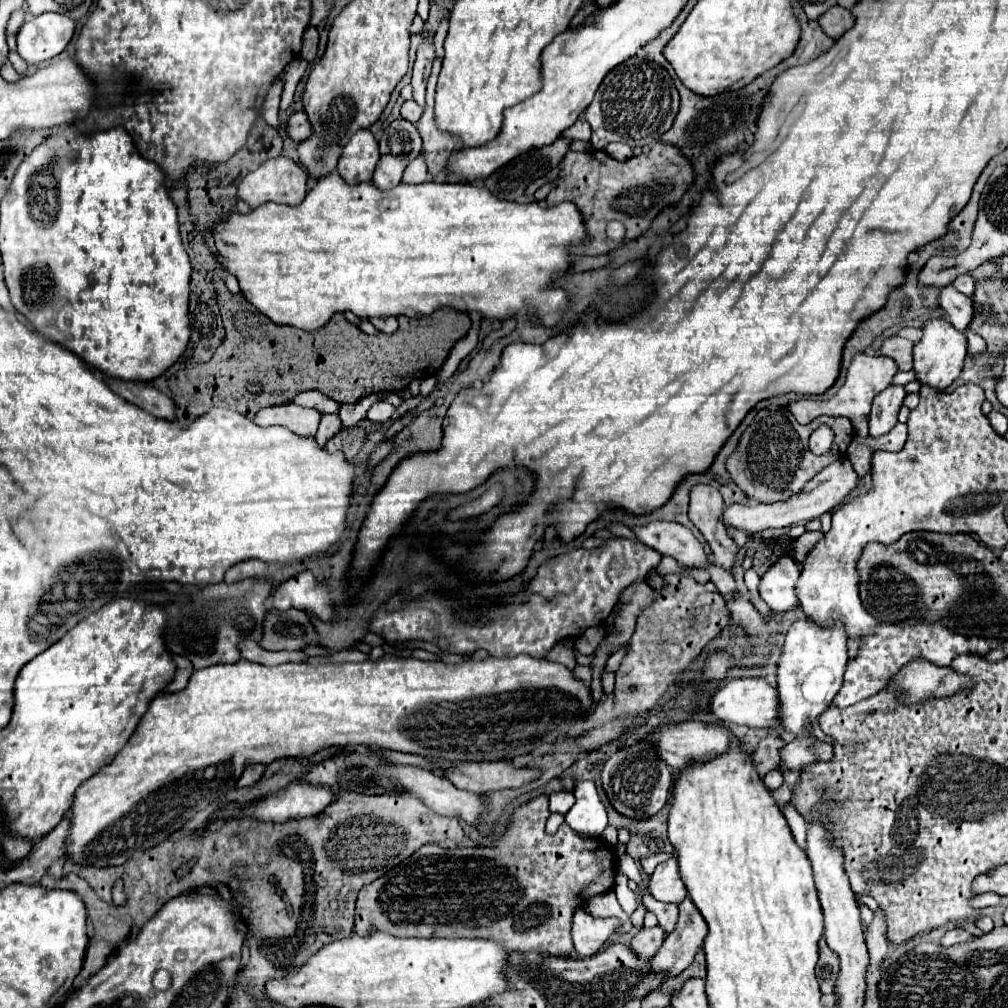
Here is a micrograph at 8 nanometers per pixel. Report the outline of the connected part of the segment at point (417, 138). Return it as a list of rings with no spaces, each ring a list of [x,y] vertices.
[[[395,119],[387,125],[379,141],[381,159],[375,167],[373,185],[379,189],[391,189],[401,183],[405,167],[421,153],[421,135],[413,123]]]

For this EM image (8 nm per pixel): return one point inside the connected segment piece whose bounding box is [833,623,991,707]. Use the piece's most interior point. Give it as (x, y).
(867, 673)

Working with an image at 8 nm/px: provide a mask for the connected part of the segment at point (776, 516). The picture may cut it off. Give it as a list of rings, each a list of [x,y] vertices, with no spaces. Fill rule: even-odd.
[[[837,459],[835,463],[831,463],[829,467],[825,467],[823,471],[819,471],[797,495],[793,495],[787,501],[779,501],[779,503],[749,503],[749,505],[739,505],[733,503],[733,507],[725,507],[721,521],[725,527],[735,527],[735,529],[743,529],[747,533],[761,533],[763,529],[769,527],[791,527],[797,523],[807,523],[811,519],[821,517],[825,511],[837,507],[849,493],[851,489],[857,485],[857,473],[851,467],[849,459]]]

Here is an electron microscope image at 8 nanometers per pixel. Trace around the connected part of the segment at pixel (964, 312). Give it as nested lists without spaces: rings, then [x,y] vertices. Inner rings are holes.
[[[953,285],[941,287],[941,293],[939,293],[939,307],[945,309],[949,321],[951,321],[959,331],[965,331],[967,325],[971,323],[973,301],[971,301],[971,297],[961,295]]]

